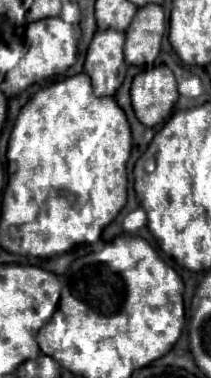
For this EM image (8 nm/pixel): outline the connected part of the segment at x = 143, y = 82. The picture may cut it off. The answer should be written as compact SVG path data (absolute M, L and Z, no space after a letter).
M158 65L138 73L130 89L136 119L146 127L154 127L170 117L174 111L174 103L178 101L176 87L178 83L174 79L174 73L166 65Z

